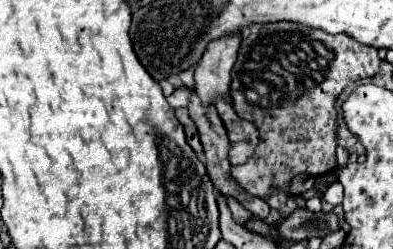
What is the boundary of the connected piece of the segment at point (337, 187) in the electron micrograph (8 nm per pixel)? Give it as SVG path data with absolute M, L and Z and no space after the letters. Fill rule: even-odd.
M335 181L333 185L329 185L323 193L323 199L329 201L331 205L339 205L343 201L343 185L339 181Z

